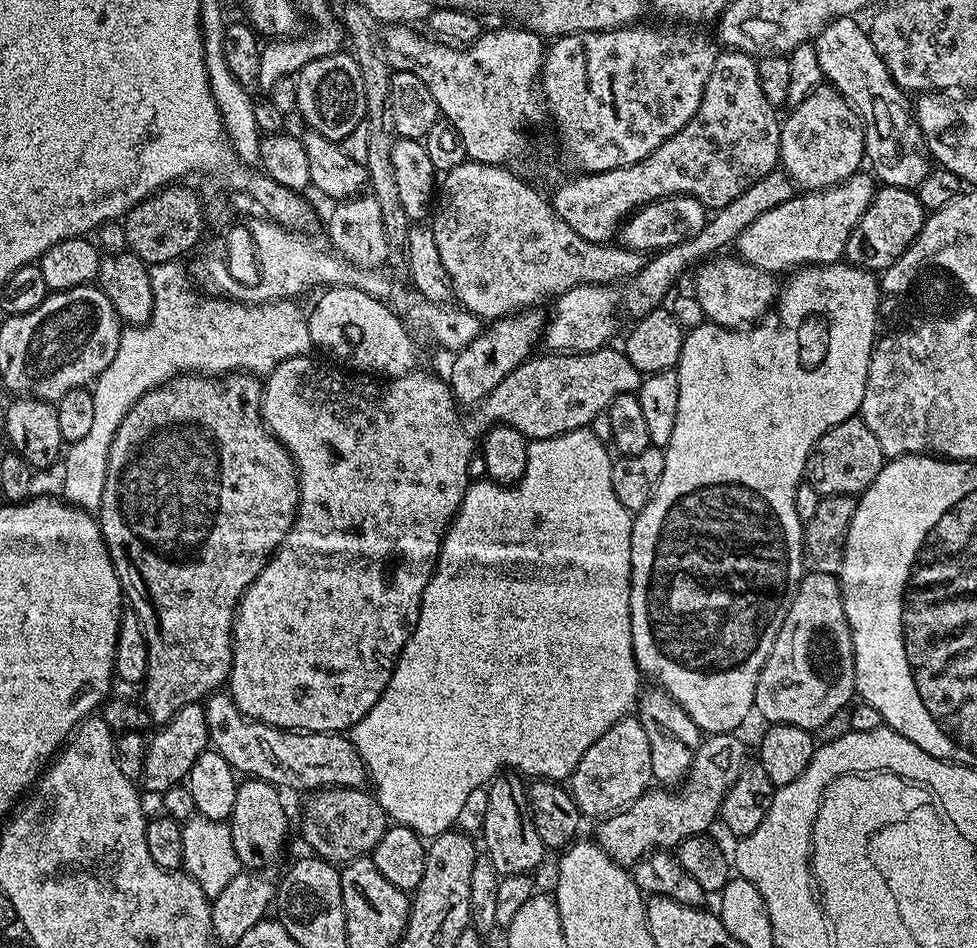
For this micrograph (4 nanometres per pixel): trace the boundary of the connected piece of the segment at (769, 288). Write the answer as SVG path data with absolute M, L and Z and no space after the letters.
M728 255L709 259L695 269L697 272L694 295L702 304L705 321L723 328L743 330L763 320L773 311L778 300L778 280L773 273L749 264L735 255L732 255L733 257Z

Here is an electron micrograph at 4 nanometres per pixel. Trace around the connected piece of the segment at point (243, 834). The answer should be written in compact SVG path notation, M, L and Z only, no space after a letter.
M244 778L236 785L234 810L228 824L230 838L234 838L234 851L241 865L248 870L264 870L284 852L288 840L288 816L284 813L281 789L265 780Z

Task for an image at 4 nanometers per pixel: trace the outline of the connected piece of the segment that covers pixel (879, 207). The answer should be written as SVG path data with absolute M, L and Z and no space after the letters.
M877 187L870 206L866 206L866 214L862 214L844 247L847 263L873 274L883 273L885 268L898 262L914 238L918 238L925 219L926 210L913 189Z

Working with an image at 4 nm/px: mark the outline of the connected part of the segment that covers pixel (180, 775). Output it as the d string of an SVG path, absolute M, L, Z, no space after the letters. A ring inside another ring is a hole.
M203 703L182 706L174 714L174 718L167 720L165 724L159 725L151 733L146 750L146 758L142 766L142 774L139 783L144 784L143 791L162 794L170 790L170 786L185 783L194 766L198 762L198 754L209 751L208 727L206 726L206 714ZM156 731L156 733L155 733Z

